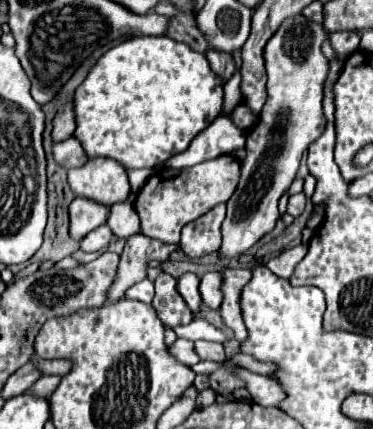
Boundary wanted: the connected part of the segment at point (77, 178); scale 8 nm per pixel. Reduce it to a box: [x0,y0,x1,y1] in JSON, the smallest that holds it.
[69,157,131,205]

